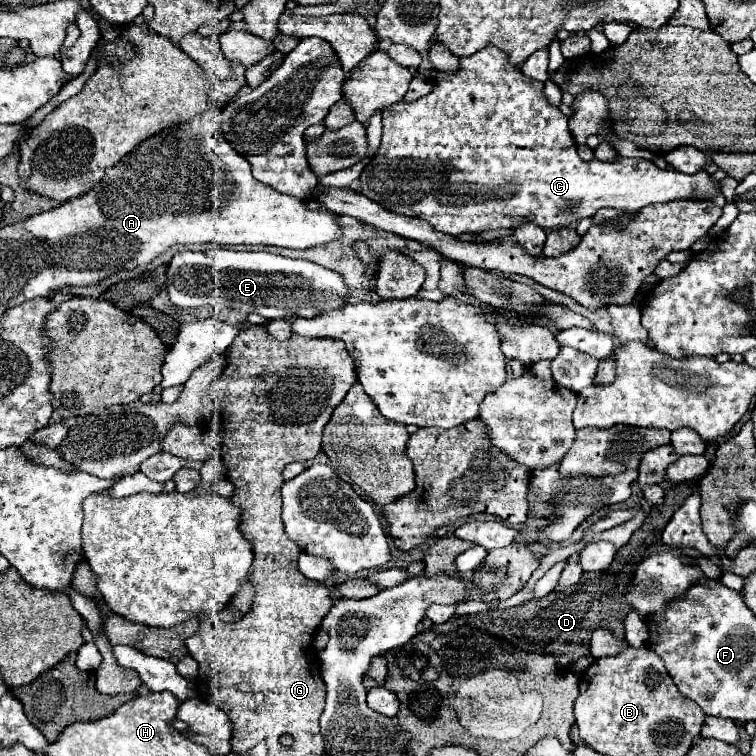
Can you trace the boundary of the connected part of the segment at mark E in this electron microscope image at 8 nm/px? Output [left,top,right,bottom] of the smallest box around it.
[168,248,348,318]

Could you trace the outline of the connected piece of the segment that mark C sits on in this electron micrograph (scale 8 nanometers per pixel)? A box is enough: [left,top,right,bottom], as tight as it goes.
[360,46,720,236]

